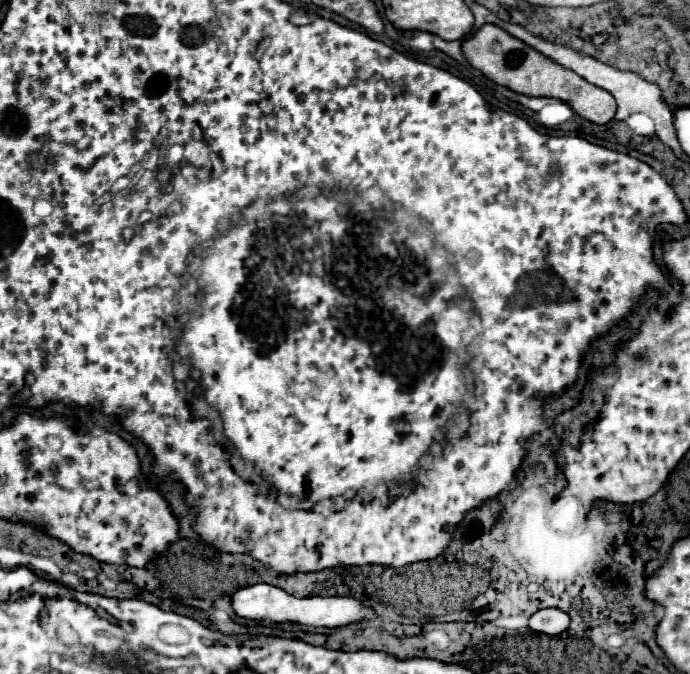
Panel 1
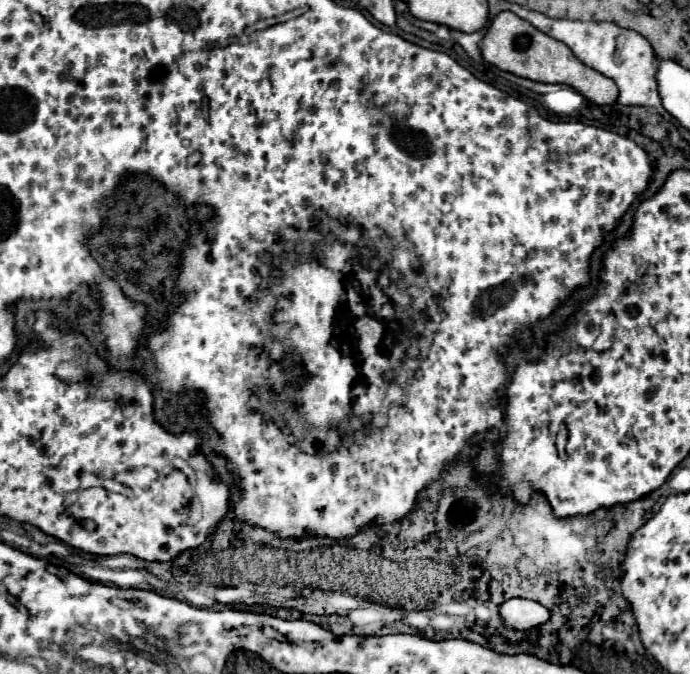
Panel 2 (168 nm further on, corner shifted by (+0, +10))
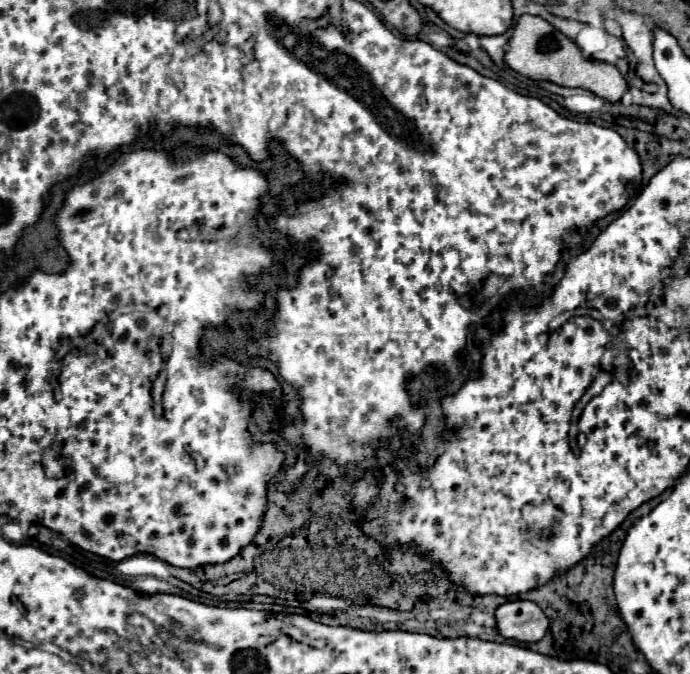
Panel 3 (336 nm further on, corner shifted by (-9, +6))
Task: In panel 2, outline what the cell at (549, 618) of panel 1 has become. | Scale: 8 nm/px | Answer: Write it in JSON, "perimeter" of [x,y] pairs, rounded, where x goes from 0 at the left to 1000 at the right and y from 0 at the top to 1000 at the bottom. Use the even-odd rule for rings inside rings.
{"perimeter":[[[741,887],[723,899],[723,911],[732,929],[746,935],[770,935],[775,929],[790,926],[799,917],[799,905],[781,893]]]}

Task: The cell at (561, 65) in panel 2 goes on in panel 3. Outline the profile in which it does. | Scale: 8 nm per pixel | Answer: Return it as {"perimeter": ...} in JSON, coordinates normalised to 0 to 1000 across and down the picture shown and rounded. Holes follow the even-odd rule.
{"perimeter":[[[771,21],[754,24],[736,65],[739,71],[730,83],[733,95],[762,116],[791,119],[791,122],[803,122],[823,131],[846,131],[881,151],[896,151],[910,134],[910,125],[893,98],[881,92],[846,86],[841,71],[820,50],[806,45],[794,30],[783,24],[771,24]]]}

